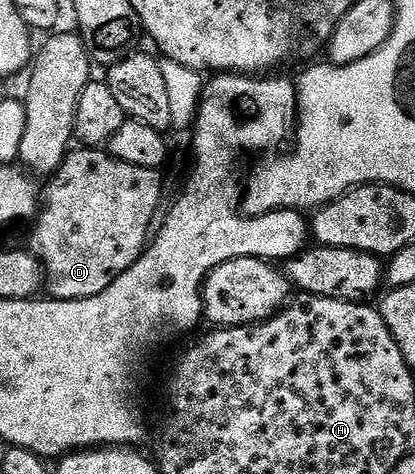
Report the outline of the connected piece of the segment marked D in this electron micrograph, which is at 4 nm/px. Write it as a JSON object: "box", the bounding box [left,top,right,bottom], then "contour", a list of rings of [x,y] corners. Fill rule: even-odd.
{"box":[29,146,163,299],"contour":[[[79,146],[68,151],[59,171],[46,181],[47,189],[44,192],[42,189],[41,207],[33,220],[35,229],[31,232],[29,244],[30,251],[39,257],[39,263],[43,265],[45,284],[48,289],[51,287],[50,295],[54,299],[93,298],[101,294],[101,290],[109,290],[118,276],[125,274],[129,266],[139,261],[156,223],[155,211],[163,196],[163,174],[158,168],[123,162],[111,155],[110,151],[95,146]]]}

